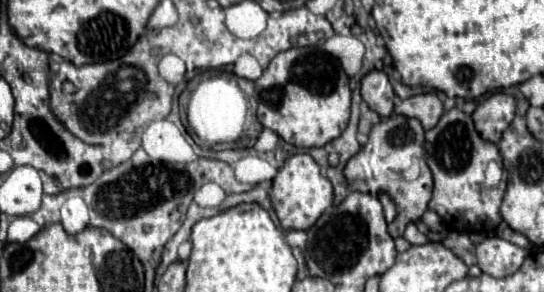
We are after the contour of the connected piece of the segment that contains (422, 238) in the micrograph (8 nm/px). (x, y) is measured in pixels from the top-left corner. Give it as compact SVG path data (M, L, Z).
M409 223L407 225L404 237L410 241L411 245L422 245L429 241L428 236L420 232L414 223Z

